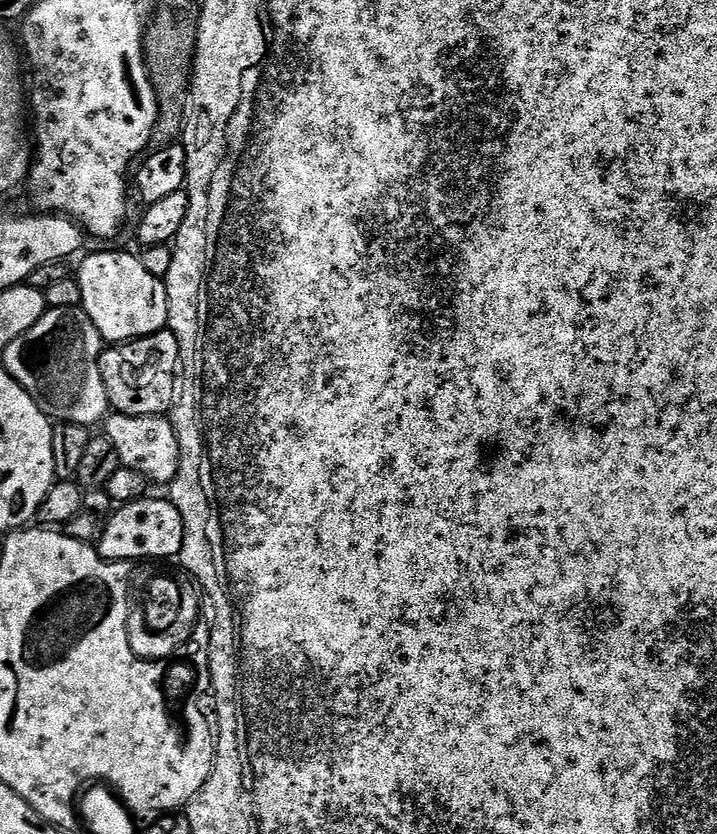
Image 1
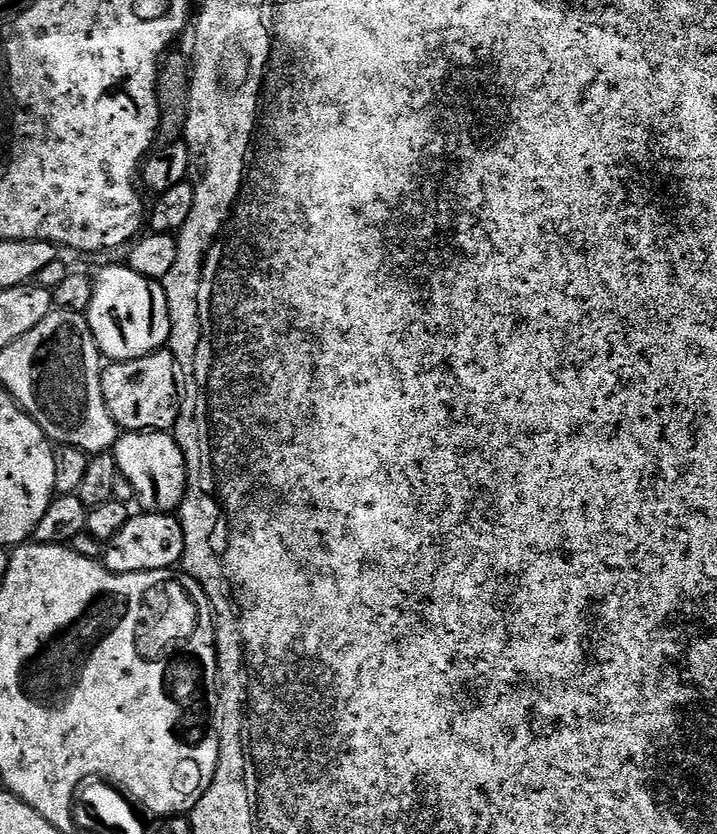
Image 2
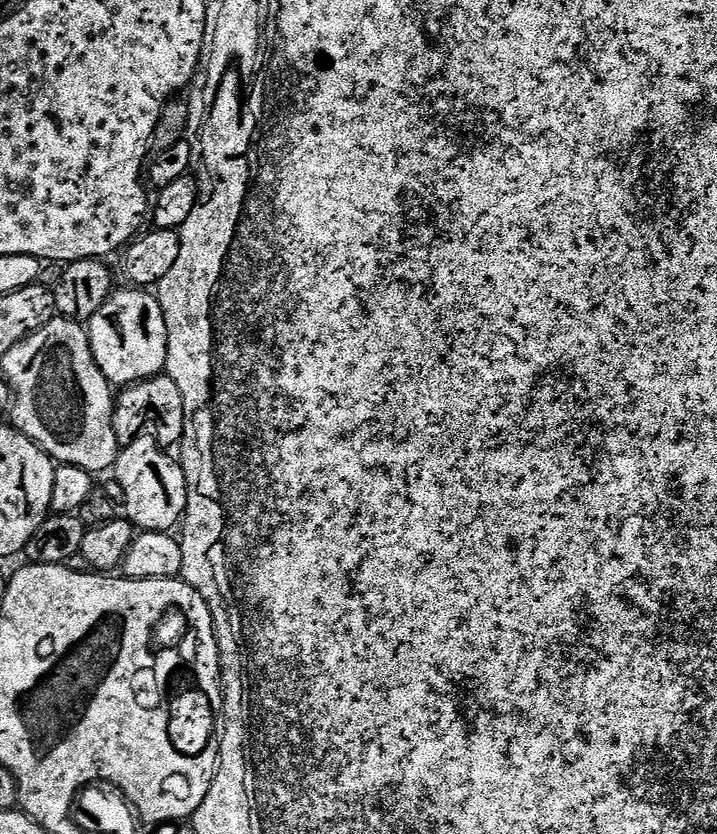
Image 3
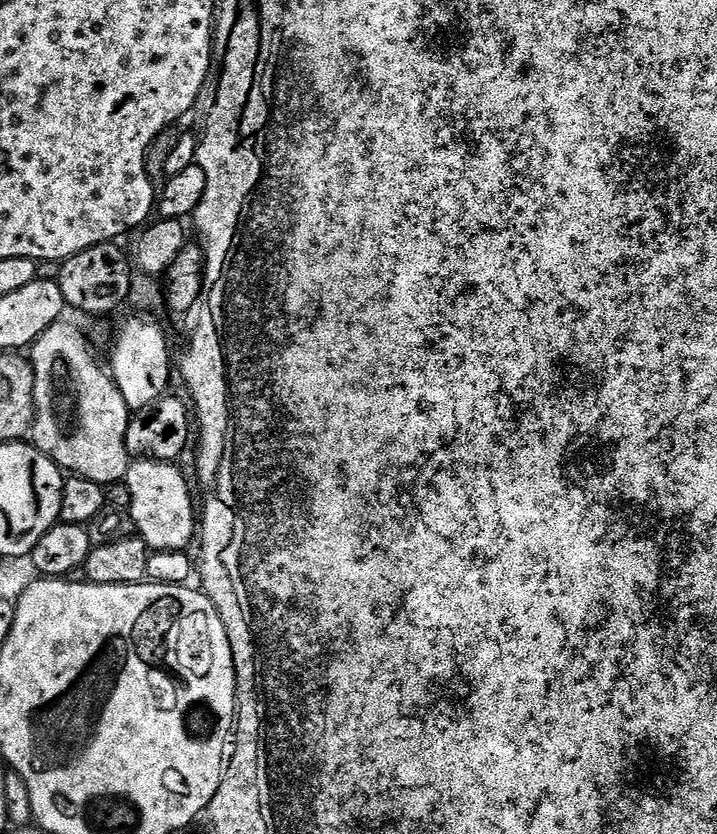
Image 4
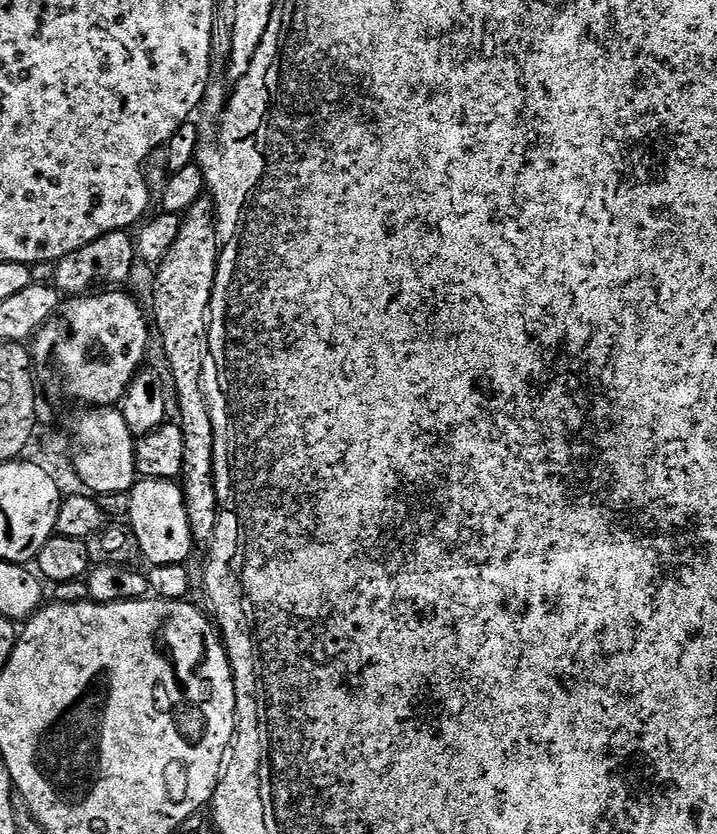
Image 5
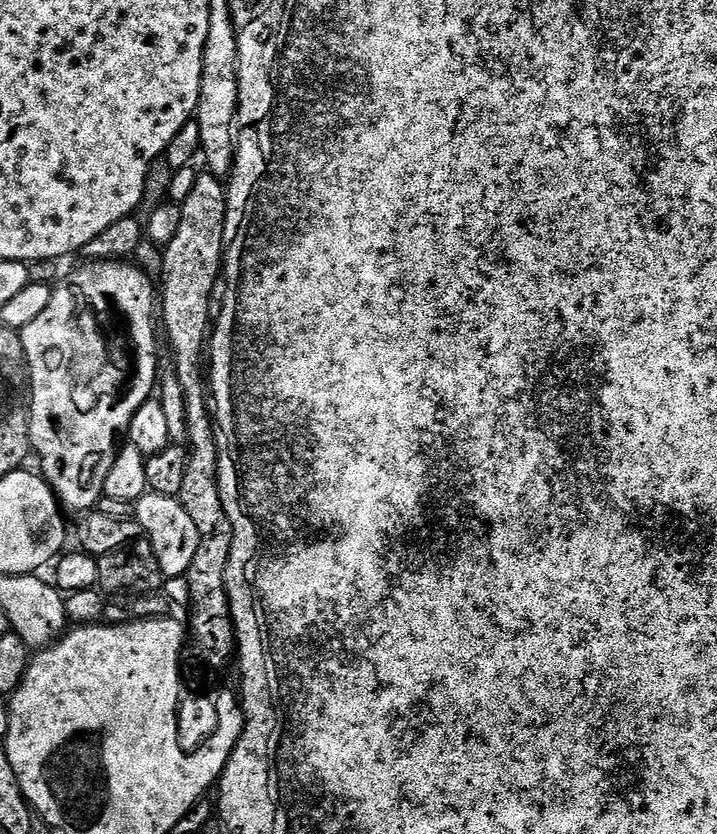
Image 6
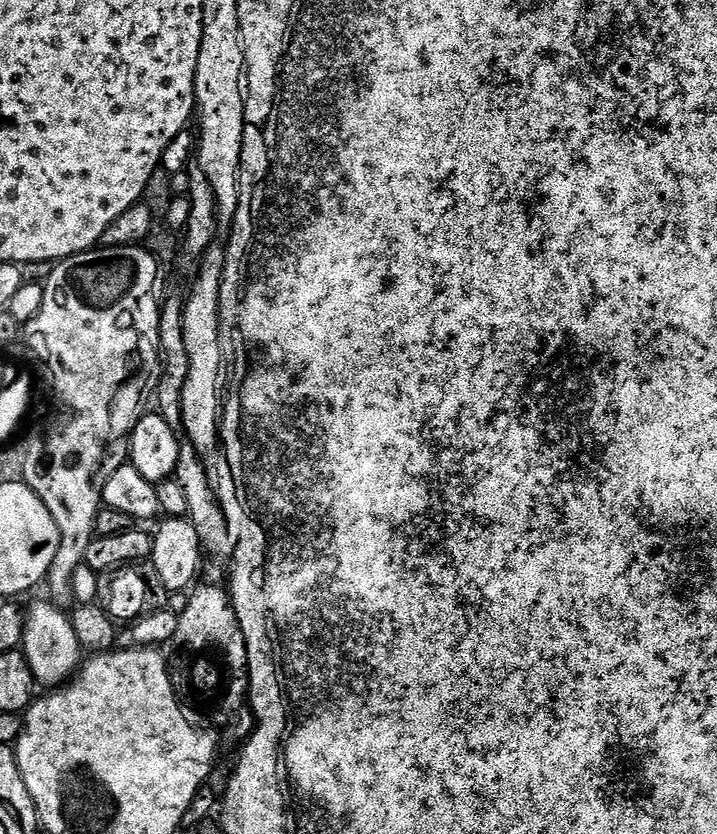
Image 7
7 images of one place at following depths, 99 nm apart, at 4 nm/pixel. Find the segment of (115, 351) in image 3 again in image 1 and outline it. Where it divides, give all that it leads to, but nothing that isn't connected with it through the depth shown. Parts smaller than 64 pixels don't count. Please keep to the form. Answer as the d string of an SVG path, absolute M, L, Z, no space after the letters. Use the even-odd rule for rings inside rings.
M96 252L86 257L76 273L81 307L108 344L124 343L163 331L169 304L167 283L146 271L139 255L128 252Z

